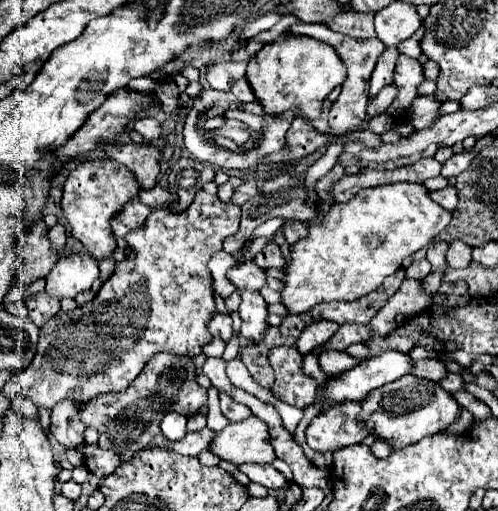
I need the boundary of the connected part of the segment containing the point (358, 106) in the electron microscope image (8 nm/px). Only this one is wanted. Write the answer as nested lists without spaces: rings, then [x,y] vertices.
[[[297,22],[295,26],[289,28],[289,32],[291,34],[307,34],[307,36],[331,42],[331,46],[335,46],[335,50],[339,50],[339,56],[343,56],[343,62],[347,66],[347,78],[343,82],[343,90],[341,90],[339,98],[333,102],[333,106],[329,110],[329,128],[331,128],[333,134],[341,136],[341,134],[361,126],[363,120],[365,120],[365,104],[367,104],[367,94],[365,92],[369,90],[371,72],[373,72],[379,56],[385,52],[385,46],[379,40],[355,40],[351,36],[345,36],[345,34],[339,34],[339,32],[333,32],[333,30],[321,30],[321,28],[329,28],[329,26]]]

